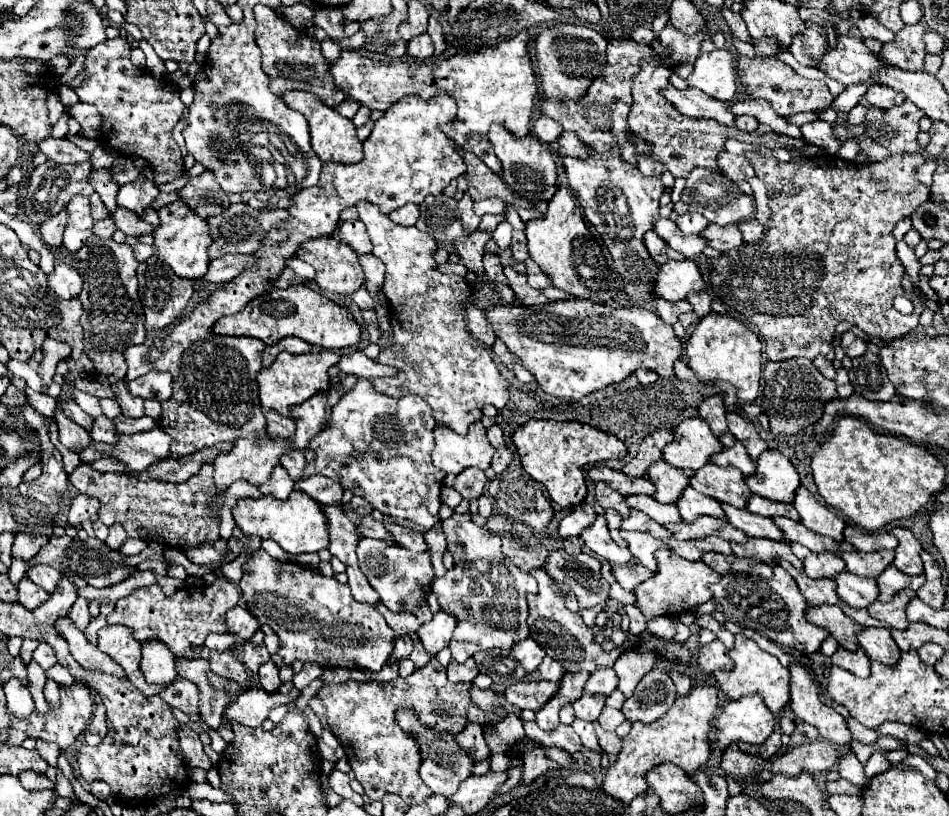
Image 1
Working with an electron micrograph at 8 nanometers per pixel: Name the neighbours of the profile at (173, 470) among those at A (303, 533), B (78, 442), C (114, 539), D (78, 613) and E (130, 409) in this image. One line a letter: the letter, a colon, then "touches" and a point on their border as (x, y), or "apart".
A: apart
B: apart
C: apart
D: apart
E: apart

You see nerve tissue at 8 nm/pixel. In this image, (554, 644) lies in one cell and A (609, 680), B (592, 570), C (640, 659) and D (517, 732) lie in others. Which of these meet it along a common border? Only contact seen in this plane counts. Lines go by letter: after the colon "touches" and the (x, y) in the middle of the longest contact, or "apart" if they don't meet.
A: touches (600, 668)
B: touches (547, 573)
C: touches (620, 656)
D: apart

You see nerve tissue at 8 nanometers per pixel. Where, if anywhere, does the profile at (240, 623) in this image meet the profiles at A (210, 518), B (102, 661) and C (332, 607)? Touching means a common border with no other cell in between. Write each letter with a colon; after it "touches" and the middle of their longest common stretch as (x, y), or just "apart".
A: apart
B: apart
C: touches (250, 612)

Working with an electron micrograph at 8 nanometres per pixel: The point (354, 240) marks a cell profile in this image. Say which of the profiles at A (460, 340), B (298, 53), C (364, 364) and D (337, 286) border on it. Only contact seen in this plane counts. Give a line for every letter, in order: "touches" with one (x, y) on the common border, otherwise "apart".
A: touches (367, 234)
B: apart
C: apart
D: touches (347, 245)

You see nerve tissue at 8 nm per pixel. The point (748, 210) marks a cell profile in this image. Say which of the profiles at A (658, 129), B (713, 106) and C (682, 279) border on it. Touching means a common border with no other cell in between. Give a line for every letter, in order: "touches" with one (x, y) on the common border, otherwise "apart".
A: touches (705, 168)
B: apart
C: apart

